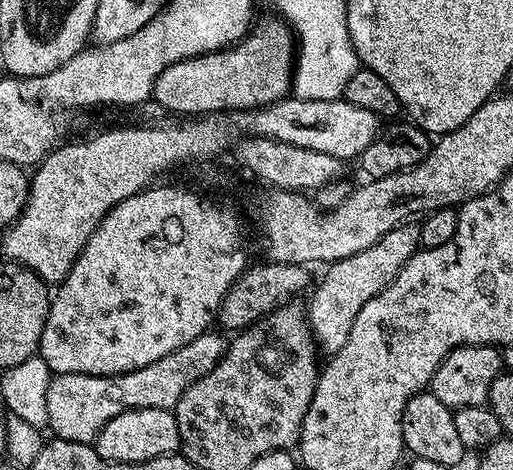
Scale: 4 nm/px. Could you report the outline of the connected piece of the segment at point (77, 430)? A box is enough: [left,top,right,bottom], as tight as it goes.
[46,330,226,444]

